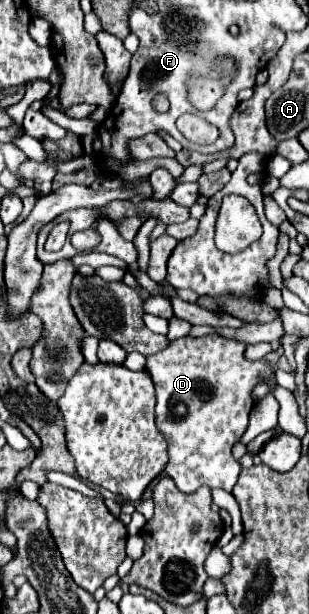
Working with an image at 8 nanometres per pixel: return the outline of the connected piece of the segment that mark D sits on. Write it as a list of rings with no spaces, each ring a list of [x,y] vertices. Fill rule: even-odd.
[[[212,333],[212,335],[196,337],[196,339],[192,339],[192,337],[176,339],[176,341],[172,341],[166,349],[162,349],[162,351],[158,351],[158,353],[154,353],[154,355],[148,357],[146,369],[150,371],[150,375],[152,375],[152,379],[154,379],[156,399],[158,399],[158,403],[156,403],[156,425],[158,425],[158,429],[164,433],[164,437],[166,437],[166,441],[168,441],[168,447],[170,447],[170,461],[168,461],[168,465],[166,465],[166,475],[172,477],[174,483],[176,483],[176,487],[178,487],[180,491],[184,491],[184,493],[194,493],[194,491],[200,489],[202,485],[206,485],[206,487],[210,487],[210,489],[220,487],[220,489],[224,489],[224,491],[232,491],[232,487],[234,487],[236,481],[238,481],[238,475],[240,475],[242,465],[238,463],[238,459],[234,459],[232,447],[242,439],[244,431],[248,429],[248,415],[250,415],[252,405],[254,405],[254,403],[252,403],[252,389],[254,389],[262,379],[267,383],[275,376],[277,364],[284,351],[283,346],[280,345],[279,350],[270,352],[264,358],[260,359],[260,361],[248,361],[248,359],[244,357],[244,349],[246,349],[246,343],[242,343],[242,341],[238,341],[238,339],[226,339],[226,337],[222,337],[222,335],[214,335],[214,333]],[[176,405],[184,405],[184,407],[186,407],[186,413],[184,413],[182,417],[178,417],[178,415],[174,413]]]

